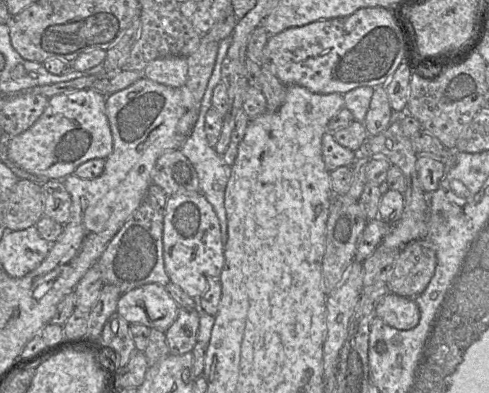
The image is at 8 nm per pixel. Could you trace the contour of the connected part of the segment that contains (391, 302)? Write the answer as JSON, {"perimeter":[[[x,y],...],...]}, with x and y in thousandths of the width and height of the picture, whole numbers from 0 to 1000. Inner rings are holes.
{"perimeter":[[[793,746],[773,771],[769,804],[816,840],[836,840],[855,824],[859,794],[847,761]]]}

